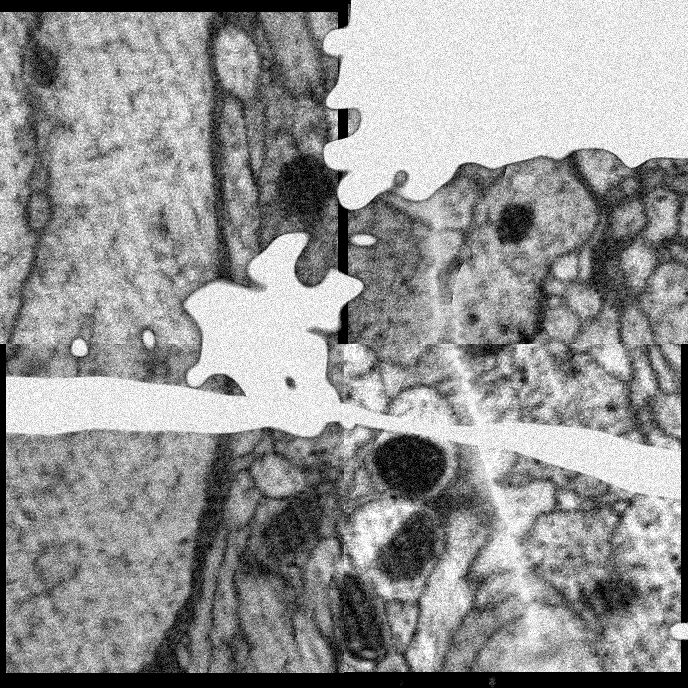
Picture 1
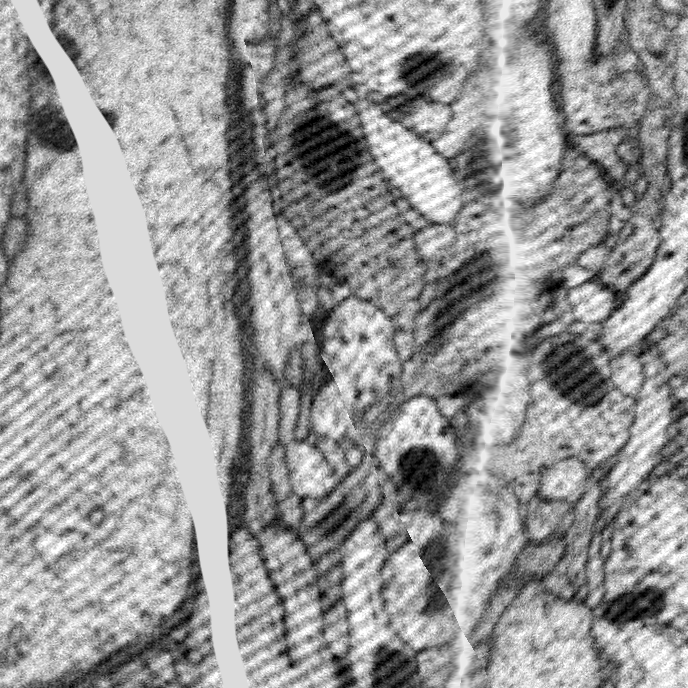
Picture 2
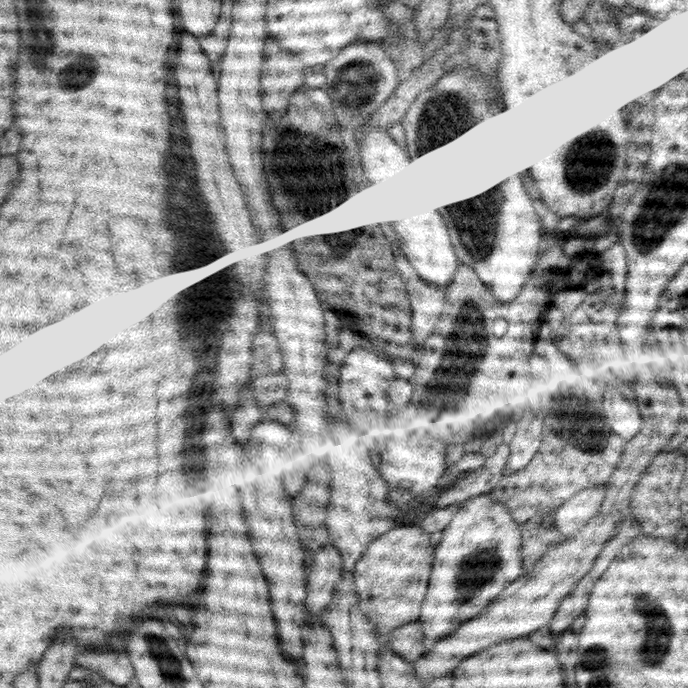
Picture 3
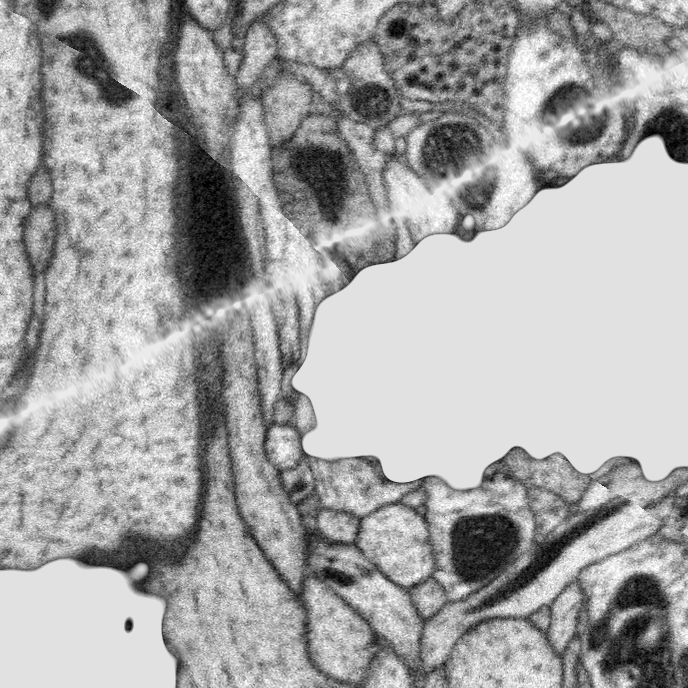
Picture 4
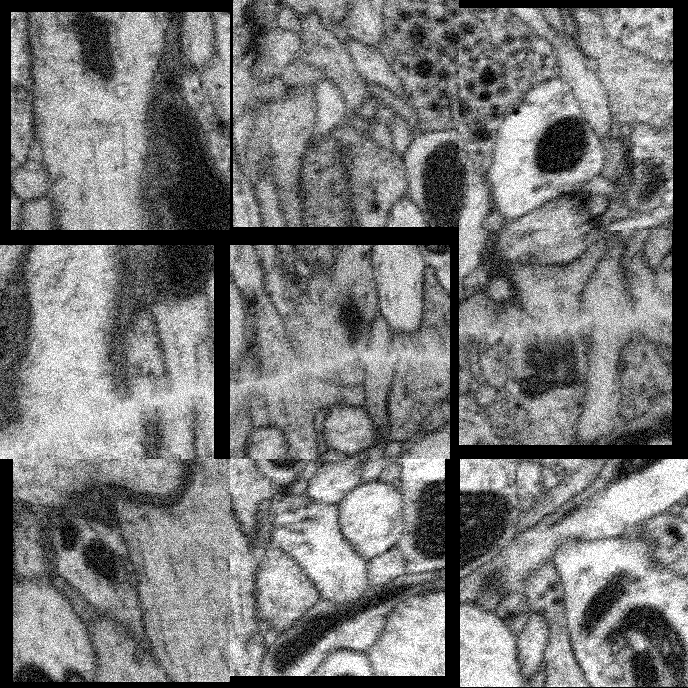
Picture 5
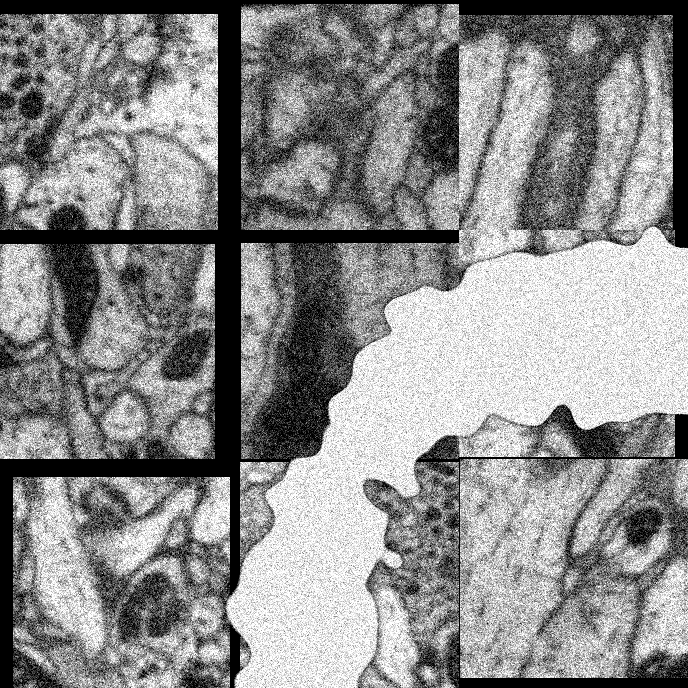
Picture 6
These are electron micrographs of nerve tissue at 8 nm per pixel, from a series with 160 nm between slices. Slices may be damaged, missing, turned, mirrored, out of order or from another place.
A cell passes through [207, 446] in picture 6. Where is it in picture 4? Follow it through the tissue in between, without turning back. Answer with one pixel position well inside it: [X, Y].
[284, 445]

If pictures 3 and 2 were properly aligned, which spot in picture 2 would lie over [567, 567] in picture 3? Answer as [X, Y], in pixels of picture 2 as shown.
[572, 516]

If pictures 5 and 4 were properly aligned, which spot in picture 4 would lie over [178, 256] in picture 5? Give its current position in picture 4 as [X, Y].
[204, 258]

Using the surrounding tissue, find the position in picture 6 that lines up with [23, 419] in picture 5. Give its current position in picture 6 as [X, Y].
[606, 191]

